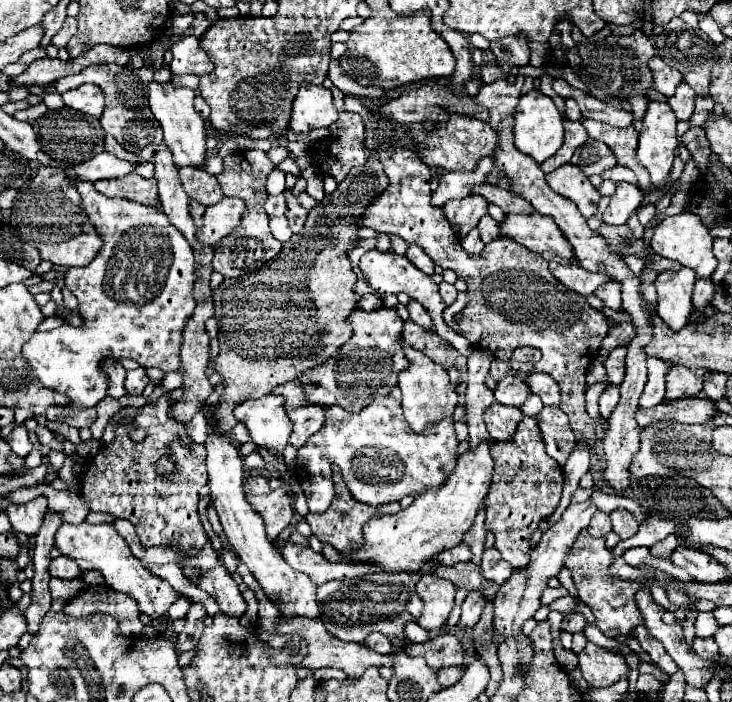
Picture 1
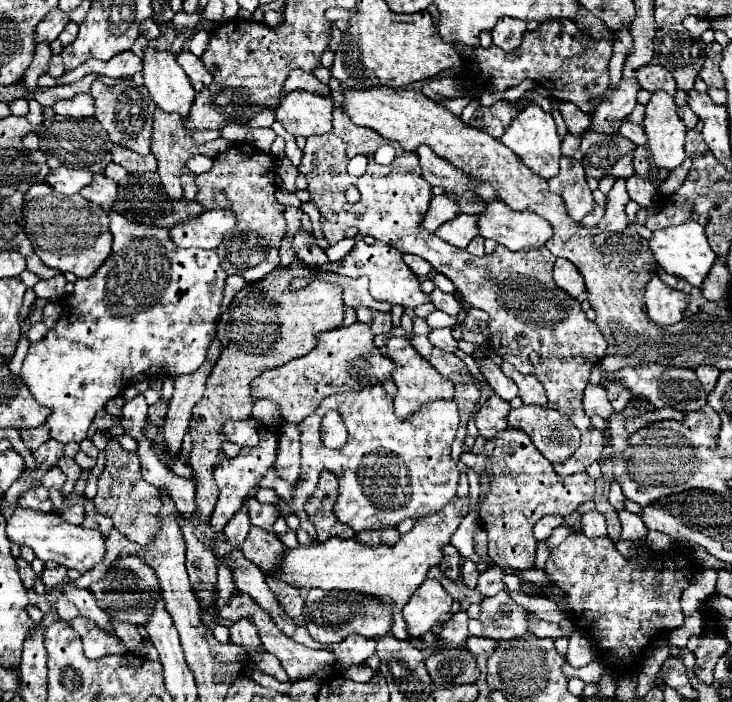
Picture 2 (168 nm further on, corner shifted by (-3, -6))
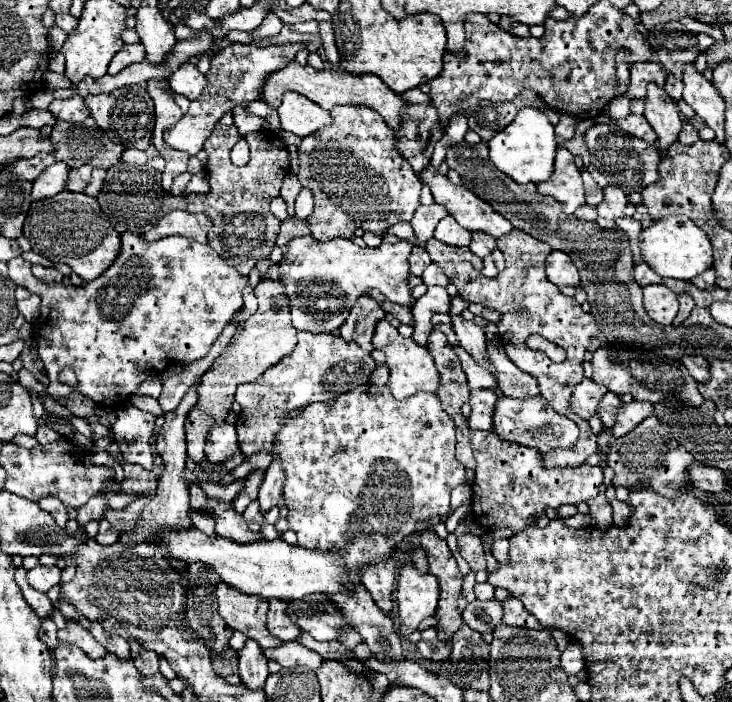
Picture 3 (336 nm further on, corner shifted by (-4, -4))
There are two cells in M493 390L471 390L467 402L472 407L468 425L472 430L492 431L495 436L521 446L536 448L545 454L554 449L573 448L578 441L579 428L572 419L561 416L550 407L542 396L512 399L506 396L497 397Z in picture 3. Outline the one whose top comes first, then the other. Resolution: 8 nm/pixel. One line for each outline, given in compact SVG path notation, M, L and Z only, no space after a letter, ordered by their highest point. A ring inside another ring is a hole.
M471 390L467 402L472 407L468 425L472 430L491 431L493 428L492 414L497 401L493 390Z
M539 395L523 399L497 397L492 422L491 431L501 440L515 442L532 449L536 448L542 454L554 449L573 448L575 442L578 441L579 428L577 424L572 419L558 414L554 408L550 407L550 403L547 403Z

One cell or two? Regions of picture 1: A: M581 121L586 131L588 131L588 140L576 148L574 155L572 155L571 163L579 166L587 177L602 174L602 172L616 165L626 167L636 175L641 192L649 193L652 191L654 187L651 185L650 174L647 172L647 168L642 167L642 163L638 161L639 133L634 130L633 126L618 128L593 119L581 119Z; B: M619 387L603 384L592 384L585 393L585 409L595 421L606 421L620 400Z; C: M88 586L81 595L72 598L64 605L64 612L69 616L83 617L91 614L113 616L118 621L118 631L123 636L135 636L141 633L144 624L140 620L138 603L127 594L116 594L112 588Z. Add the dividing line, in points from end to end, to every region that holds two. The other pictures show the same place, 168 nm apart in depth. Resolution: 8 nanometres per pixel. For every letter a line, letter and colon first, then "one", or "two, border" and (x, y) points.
A: two, border (588, 137), (599, 139), (603, 142), (614, 155), (618, 164)
B: two, border (606, 386), (599, 395), (597, 402), (601, 419)
C: one

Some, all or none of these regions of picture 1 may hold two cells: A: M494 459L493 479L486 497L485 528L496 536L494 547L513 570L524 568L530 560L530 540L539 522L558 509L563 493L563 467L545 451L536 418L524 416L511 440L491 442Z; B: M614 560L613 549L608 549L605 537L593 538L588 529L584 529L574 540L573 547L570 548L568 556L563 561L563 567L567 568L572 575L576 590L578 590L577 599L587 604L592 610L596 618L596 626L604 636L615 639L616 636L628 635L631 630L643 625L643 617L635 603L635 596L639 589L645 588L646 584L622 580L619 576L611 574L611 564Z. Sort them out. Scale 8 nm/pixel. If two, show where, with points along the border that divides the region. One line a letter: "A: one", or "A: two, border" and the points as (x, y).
A: one
B: one

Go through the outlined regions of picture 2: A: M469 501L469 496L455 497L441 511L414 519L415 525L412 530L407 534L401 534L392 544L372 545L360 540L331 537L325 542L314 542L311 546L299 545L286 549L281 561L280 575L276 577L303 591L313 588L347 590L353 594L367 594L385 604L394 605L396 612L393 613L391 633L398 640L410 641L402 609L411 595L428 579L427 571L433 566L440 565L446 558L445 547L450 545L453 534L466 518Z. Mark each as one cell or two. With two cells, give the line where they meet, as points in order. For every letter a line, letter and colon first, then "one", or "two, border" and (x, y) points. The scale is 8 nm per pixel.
A: one

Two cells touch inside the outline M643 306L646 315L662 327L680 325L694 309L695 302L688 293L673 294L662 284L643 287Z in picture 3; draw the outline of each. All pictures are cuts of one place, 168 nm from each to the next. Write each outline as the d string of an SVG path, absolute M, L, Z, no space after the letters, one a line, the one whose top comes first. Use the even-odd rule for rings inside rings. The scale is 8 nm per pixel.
M662 284L643 287L643 306L646 315L662 327L671 326L679 310L677 294Z
M682 293L677 295L677 297L679 300L679 310L672 321L672 325L680 325L685 322L695 306L694 299L691 298L688 293Z

